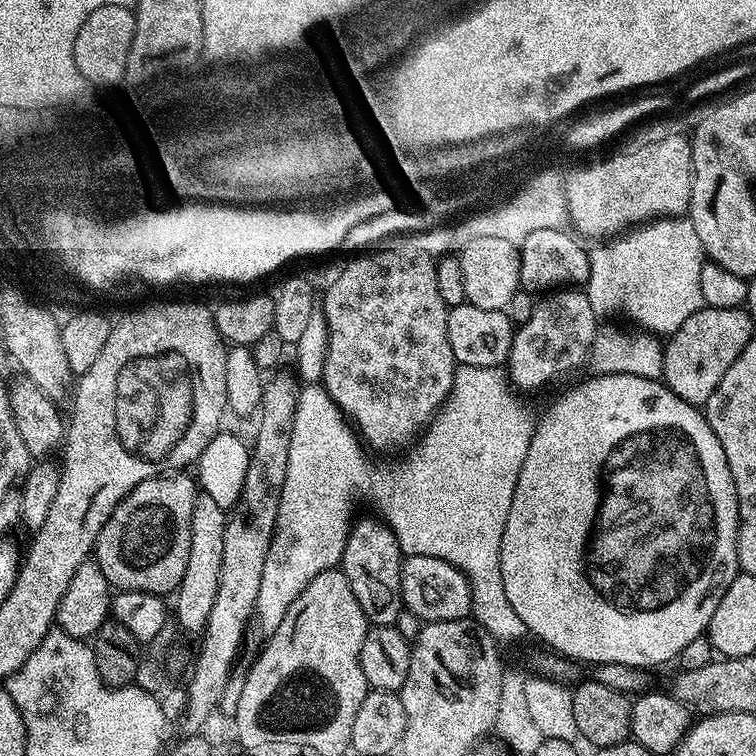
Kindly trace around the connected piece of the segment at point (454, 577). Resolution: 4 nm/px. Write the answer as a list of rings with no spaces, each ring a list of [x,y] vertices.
[[[430,554],[404,556],[400,561],[400,581],[400,599],[404,601],[405,609],[422,622],[462,620],[472,611],[471,582],[462,570],[450,566],[450,562],[442,562],[442,558],[430,558]]]

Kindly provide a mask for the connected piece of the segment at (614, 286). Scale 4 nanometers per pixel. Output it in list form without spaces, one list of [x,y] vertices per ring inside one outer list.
[[[657,218],[597,244],[600,245],[594,250],[592,248],[589,255],[590,274],[586,285],[590,306],[594,306],[597,317],[604,318],[611,312],[621,312],[636,323],[633,325],[637,329],[667,338],[704,304],[702,286],[698,286],[698,274],[702,274],[706,257],[702,242],[698,242],[698,230],[694,230],[691,220]]]

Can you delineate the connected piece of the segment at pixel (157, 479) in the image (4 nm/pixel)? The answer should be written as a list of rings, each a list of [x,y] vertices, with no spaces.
[[[179,471],[163,476],[151,476],[151,478],[144,480],[138,486],[134,486],[134,490],[110,514],[106,526],[102,526],[102,530],[96,539],[94,559],[98,567],[102,570],[102,574],[106,574],[108,583],[113,589],[122,592],[145,592],[146,594],[167,597],[169,594],[175,593],[177,586],[182,582],[182,574],[186,574],[186,562],[190,554],[190,518],[194,514],[194,502],[198,495],[197,481],[191,475],[190,477],[184,475],[188,474]]]

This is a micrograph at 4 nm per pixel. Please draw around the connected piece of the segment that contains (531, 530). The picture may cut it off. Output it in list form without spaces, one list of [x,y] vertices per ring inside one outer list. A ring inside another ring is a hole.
[[[610,374],[609,376],[589,375],[589,380],[573,386],[569,392],[564,392],[548,408],[548,413],[541,418],[540,424],[535,425],[532,441],[528,444],[528,453],[522,462],[522,474],[518,474],[518,482],[514,486],[514,502],[510,502],[510,514],[506,514],[506,530],[502,534],[502,550],[500,551],[500,565],[502,566],[502,586],[506,586],[506,598],[510,598],[510,606],[518,613],[518,618],[527,626],[529,633],[537,636],[544,644],[549,644],[559,655],[573,661],[585,660],[588,666],[598,664],[625,664],[631,668],[641,670],[651,669],[651,664],[664,664],[667,660],[675,661],[680,655],[682,646],[694,638],[705,635],[710,618],[714,618],[714,610],[718,610],[718,602],[722,594],[730,586],[730,582],[738,575],[738,561],[736,559],[736,530],[740,523],[740,511],[736,501],[734,482],[730,474],[730,466],[726,462],[726,454],[722,450],[722,442],[710,430],[708,419],[703,411],[695,404],[688,404],[682,398],[668,389],[667,384],[660,380],[638,378],[634,374]]]

